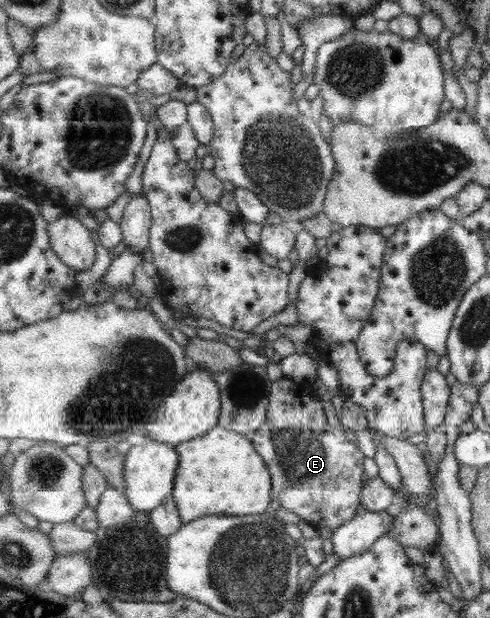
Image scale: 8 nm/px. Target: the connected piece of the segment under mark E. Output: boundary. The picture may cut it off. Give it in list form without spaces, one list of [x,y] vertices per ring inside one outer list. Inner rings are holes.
[[[273,381],[271,389],[271,401],[268,407],[268,414],[266,422],[256,431],[253,436],[254,446],[257,448],[258,452],[266,460],[267,467],[270,468],[270,474],[273,479],[273,498],[277,500],[281,508],[288,509],[303,518],[303,521],[311,526],[314,526],[317,530],[323,529],[323,527],[329,527],[331,530],[337,530],[339,527],[343,526],[343,523],[351,521],[357,514],[357,509],[359,511],[359,504],[362,503],[362,489],[364,488],[365,481],[363,481],[363,476],[365,476],[365,469],[363,469],[363,455],[362,451],[358,447],[353,445],[349,441],[349,437],[345,435],[344,429],[337,429],[333,425],[329,425],[329,419],[325,417],[323,413],[323,402],[317,399],[313,393],[307,393],[307,391],[297,391],[297,389],[291,389],[287,391],[287,381],[281,381],[279,387],[275,387],[275,382]]]

